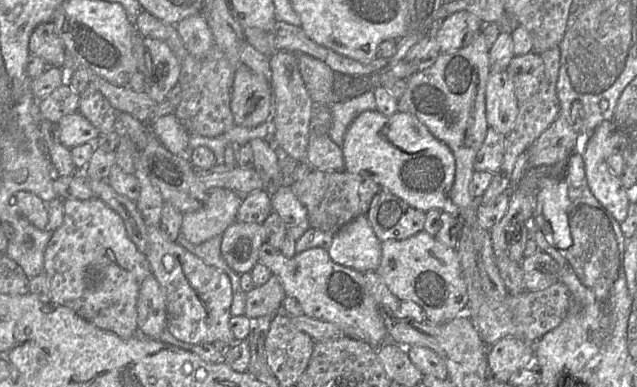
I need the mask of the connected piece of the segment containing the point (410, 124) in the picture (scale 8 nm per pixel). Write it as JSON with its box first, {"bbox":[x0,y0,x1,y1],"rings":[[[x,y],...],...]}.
{"bbox":[342,109,509,301],"rings":[[[377,109],[362,112],[349,125],[342,151],[345,171],[362,182],[371,179],[408,205],[424,212],[437,209],[459,218],[460,229],[462,224],[469,227],[485,294],[496,301],[506,298],[509,292],[499,274],[490,233],[479,224],[476,207],[458,208],[449,197],[455,177],[454,156],[449,147],[434,137],[415,115],[399,110],[392,115],[384,115]]]}

